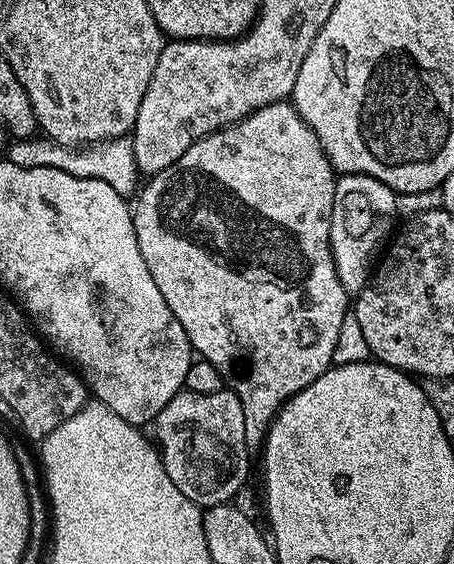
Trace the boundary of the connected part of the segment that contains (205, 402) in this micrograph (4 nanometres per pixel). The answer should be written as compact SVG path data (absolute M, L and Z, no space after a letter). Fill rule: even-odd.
M182 390L177 393L175 398L171 398L163 406L163 410L156 418L155 429L157 428L156 443L159 445L161 461L167 470L167 474L171 474L171 482L175 482L175 486L179 486L179 490L183 490L183 494L187 494L187 498L191 498L191 502L200 504L202 509L214 508L216 504L228 504L234 499L233 495L240 490L245 484L245 479L249 476L249 456L251 449L245 441L245 427L243 426L243 402L236 396L234 392L222 390L215 394L195 394L188 390Z

